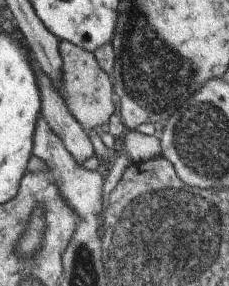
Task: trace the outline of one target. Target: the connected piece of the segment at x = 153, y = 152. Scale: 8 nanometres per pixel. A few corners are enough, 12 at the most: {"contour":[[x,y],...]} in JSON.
{"contour":[[161,121],[155,133],[135,129],[123,135],[123,150],[131,162],[161,157]]}

